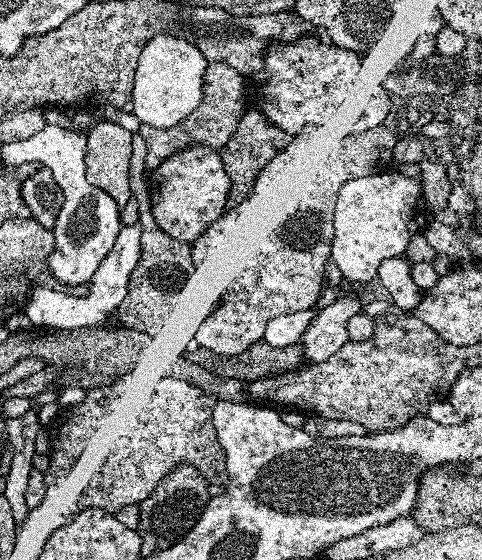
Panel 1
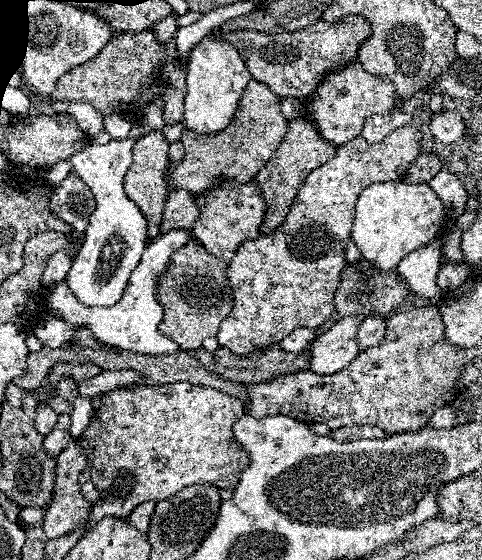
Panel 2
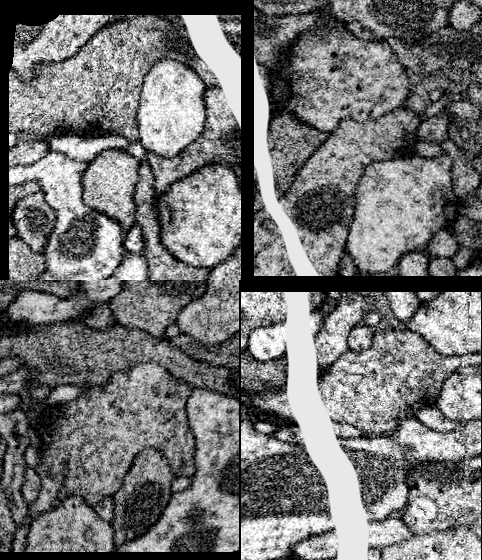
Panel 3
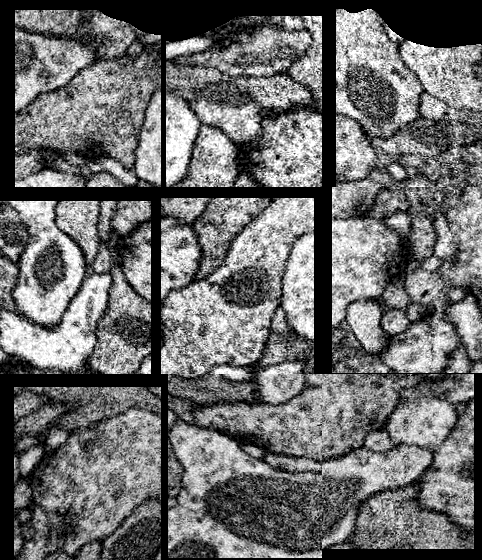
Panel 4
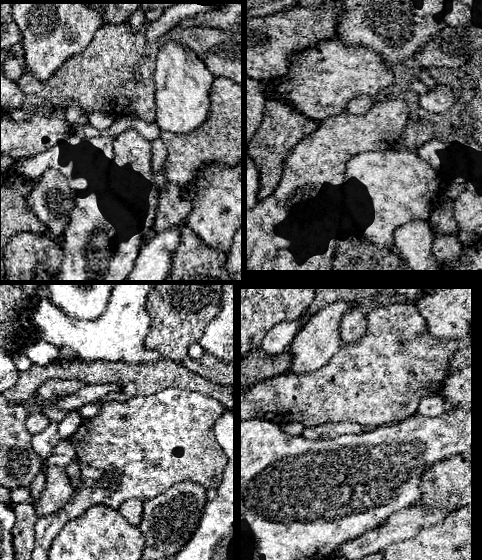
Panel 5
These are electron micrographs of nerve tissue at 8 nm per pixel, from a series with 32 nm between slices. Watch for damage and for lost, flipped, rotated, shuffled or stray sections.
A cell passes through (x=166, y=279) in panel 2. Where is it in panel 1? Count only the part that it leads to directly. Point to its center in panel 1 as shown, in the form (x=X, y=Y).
(x=163, y=277)

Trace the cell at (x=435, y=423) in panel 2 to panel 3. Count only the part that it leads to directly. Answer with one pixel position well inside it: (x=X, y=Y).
(x=434, y=421)

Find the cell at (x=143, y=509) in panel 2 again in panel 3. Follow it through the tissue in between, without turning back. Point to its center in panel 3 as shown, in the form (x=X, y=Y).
(x=106, y=511)

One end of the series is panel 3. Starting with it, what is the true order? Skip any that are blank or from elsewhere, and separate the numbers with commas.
3, 1, 4, 5, 2

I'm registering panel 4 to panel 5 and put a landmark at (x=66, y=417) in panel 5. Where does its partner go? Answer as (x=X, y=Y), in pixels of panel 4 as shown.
(x=30, y=444)

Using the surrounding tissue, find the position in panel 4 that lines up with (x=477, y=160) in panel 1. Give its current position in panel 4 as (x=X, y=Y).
(x=465, y=212)

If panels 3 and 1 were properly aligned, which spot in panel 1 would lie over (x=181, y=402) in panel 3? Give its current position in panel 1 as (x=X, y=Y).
(x=207, y=414)

